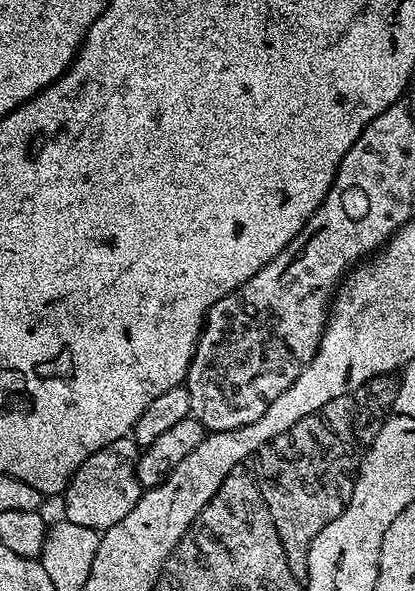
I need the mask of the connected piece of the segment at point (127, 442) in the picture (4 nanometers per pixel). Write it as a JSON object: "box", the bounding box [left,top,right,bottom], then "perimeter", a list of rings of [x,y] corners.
{"box":[64,436,143,533],"perimeter":[[[127,436],[111,441],[104,449],[87,457],[64,491],[64,518],[75,525],[89,527],[100,533],[124,520],[126,514],[133,511],[143,492],[136,476],[136,461],[140,453],[134,438]]]}

